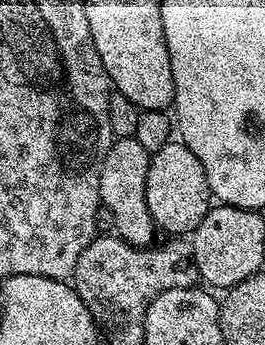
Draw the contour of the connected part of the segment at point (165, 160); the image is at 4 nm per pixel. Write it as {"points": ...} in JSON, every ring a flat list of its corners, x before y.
{"points":[[171,140,155,154,150,155,148,180,144,188,144,200,155,227,166,236,186,236,204,220,210,211,212,195,208,176,204,176,204,164,181,140]]}

